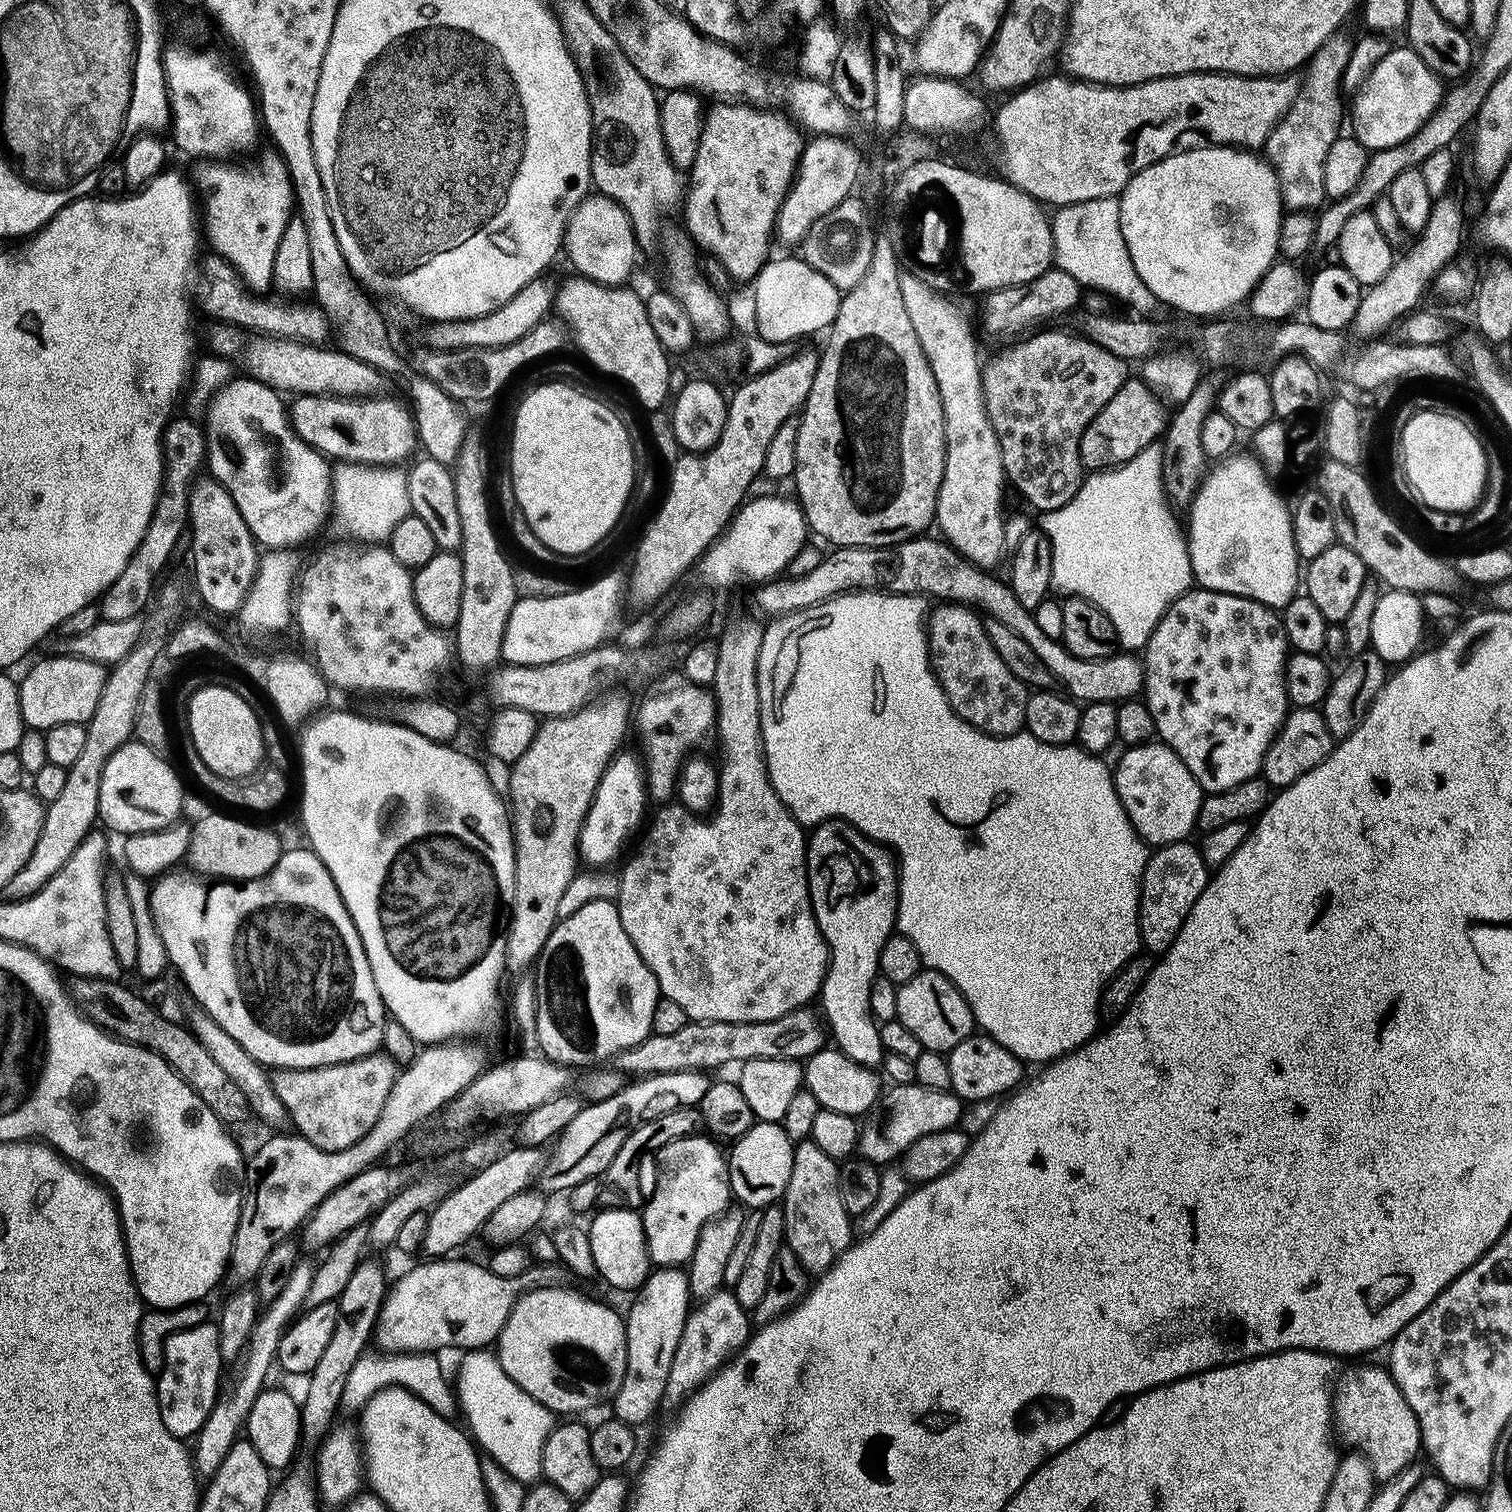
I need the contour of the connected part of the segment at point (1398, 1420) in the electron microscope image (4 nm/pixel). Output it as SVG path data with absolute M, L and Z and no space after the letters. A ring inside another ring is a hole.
M1364 1364L1361 1368L1348 1368L1343 1372L1344 1369L1335 1377L1332 1393L1335 1435L1368 1459L1377 1481L1393 1480L1415 1461L1412 1459L1416 1455L1421 1455L1418 1418L1414 1418L1410 1402L1402 1398L1402 1390L1398 1390L1391 1374L1383 1367Z

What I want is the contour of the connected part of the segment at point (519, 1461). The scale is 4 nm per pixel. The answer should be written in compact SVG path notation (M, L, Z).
M472 1350L460 1364L460 1373L454 1380L454 1392L458 1397L458 1408L468 1419L467 1431L471 1439L483 1450L483 1453L498 1464L513 1477L516 1482L525 1486L531 1486L541 1479L544 1467L542 1466L542 1454L546 1446L546 1438L552 1433L554 1427L554 1413L542 1402L530 1398L526 1390L519 1388L515 1382L502 1370L499 1360L488 1350Z

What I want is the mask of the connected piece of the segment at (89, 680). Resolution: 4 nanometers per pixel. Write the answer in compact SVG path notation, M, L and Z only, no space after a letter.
M61 654L38 661L25 674L24 680L19 681L20 705L25 725L29 729L47 730L66 722L84 724L91 720L98 706L98 698L102 698L102 686L107 677L105 665L77 656Z

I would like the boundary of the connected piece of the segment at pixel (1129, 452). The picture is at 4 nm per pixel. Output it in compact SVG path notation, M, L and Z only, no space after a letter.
M1129 378L1118 394L1098 410L1098 414L1086 426L1080 439L1080 461L1086 470L1107 470L1124 464L1134 454L1157 443L1164 435L1170 419L1165 401L1140 378Z

